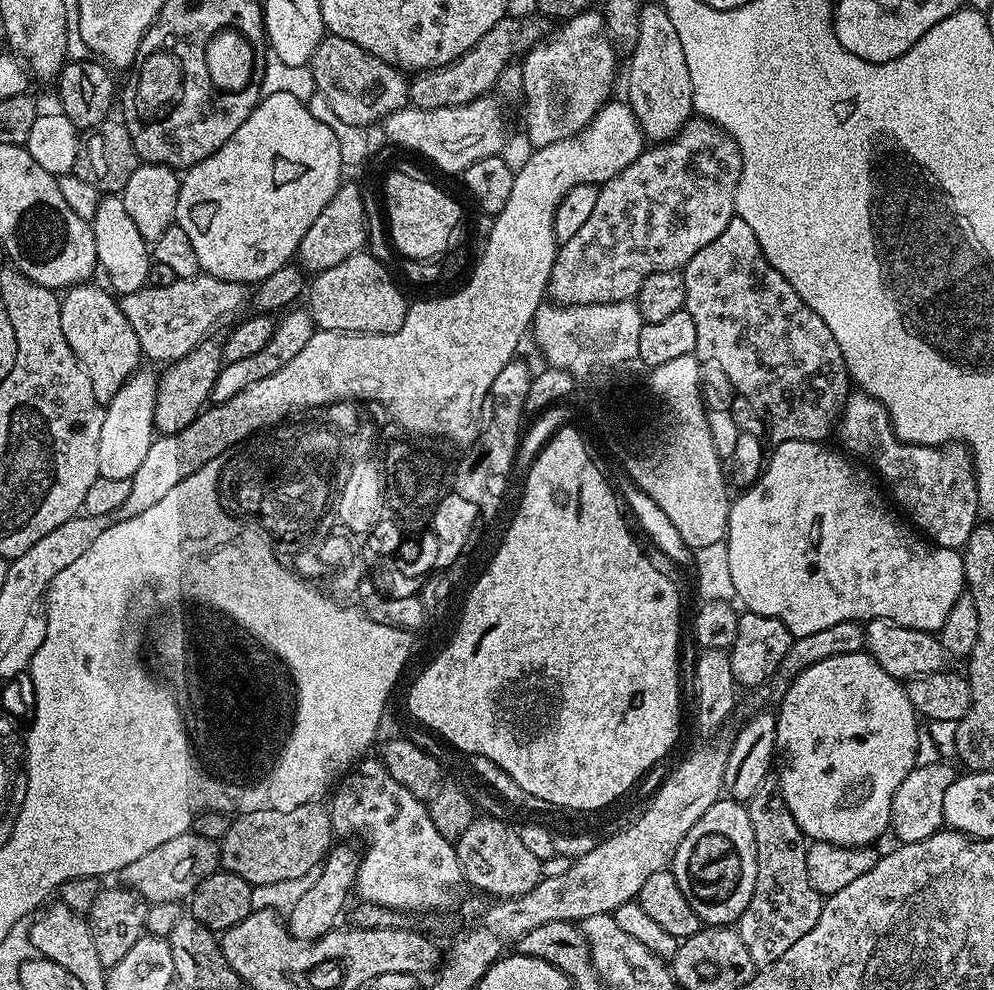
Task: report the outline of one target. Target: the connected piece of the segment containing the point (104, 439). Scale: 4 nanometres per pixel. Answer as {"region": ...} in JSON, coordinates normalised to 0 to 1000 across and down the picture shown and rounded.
{"region":[[[138,373],[107,409],[99,446],[99,473],[101,482],[115,485],[132,484],[146,466],[157,435],[154,430],[155,406],[158,405],[158,379]]]}

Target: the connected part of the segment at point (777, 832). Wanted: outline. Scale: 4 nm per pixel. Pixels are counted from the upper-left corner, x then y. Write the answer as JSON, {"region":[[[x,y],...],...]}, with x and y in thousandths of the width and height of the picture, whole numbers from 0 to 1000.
{"region":[[[774,786],[751,810],[755,822],[755,834],[759,834],[759,855],[761,856],[761,886],[759,887],[759,903],[755,907],[755,915],[744,925],[742,940],[746,952],[751,952],[751,961],[760,972],[762,979],[774,978],[807,943],[815,943],[825,926],[827,906],[815,895],[815,887],[811,887],[811,859],[814,849],[809,840],[799,830],[799,822],[795,822],[795,814],[785,801],[785,793],[780,787]]]}

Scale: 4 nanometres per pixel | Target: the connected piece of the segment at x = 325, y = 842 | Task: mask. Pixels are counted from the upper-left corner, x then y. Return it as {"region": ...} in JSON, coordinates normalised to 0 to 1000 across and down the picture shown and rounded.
{"region":[[[308,810],[295,816],[271,816],[240,821],[230,831],[227,842],[219,851],[221,877],[226,881],[239,883],[239,887],[247,887],[247,891],[253,894],[285,891],[303,886],[312,875],[323,872],[336,853],[334,826],[331,817],[327,813],[325,816],[324,813],[322,810]]]}

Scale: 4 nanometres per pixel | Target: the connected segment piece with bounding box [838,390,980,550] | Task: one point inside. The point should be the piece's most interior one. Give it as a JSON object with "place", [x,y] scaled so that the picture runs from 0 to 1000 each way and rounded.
{"place":[942,490]}

